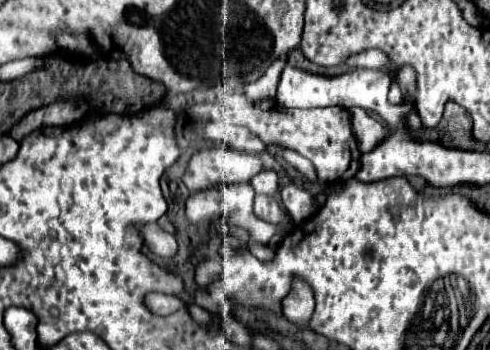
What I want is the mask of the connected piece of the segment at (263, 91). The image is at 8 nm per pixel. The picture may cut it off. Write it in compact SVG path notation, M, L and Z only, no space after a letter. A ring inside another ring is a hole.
M282 55L282 59L274 61L272 67L266 71L264 77L260 77L256 83L250 83L244 87L244 95L246 97L256 97L256 101L260 99L272 99L276 95L276 87L278 87L278 79L282 73L282 67L286 65L286 55Z

